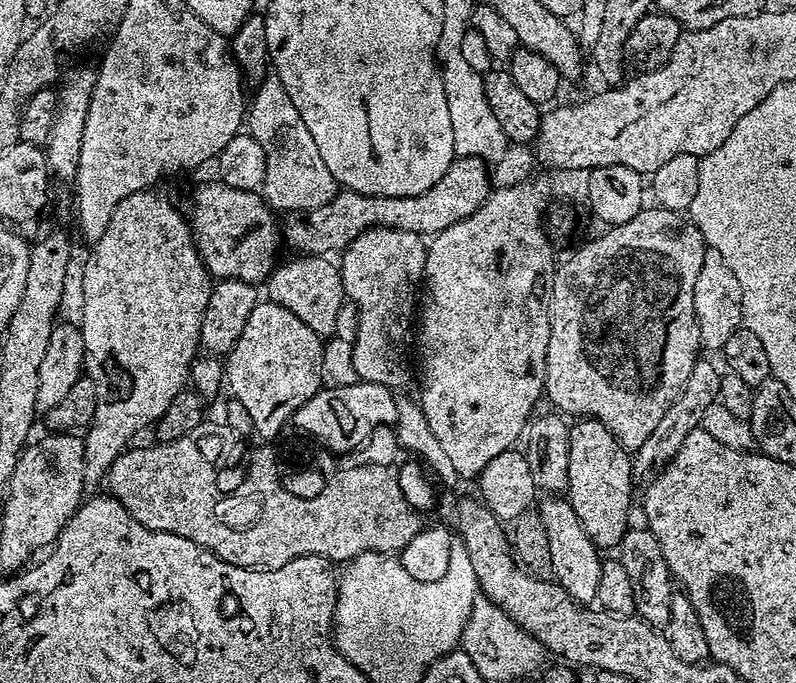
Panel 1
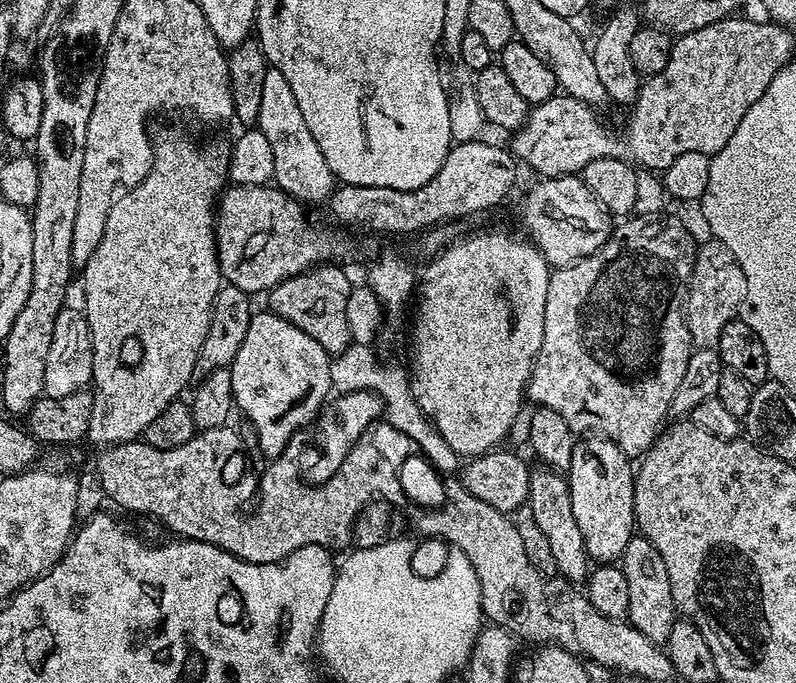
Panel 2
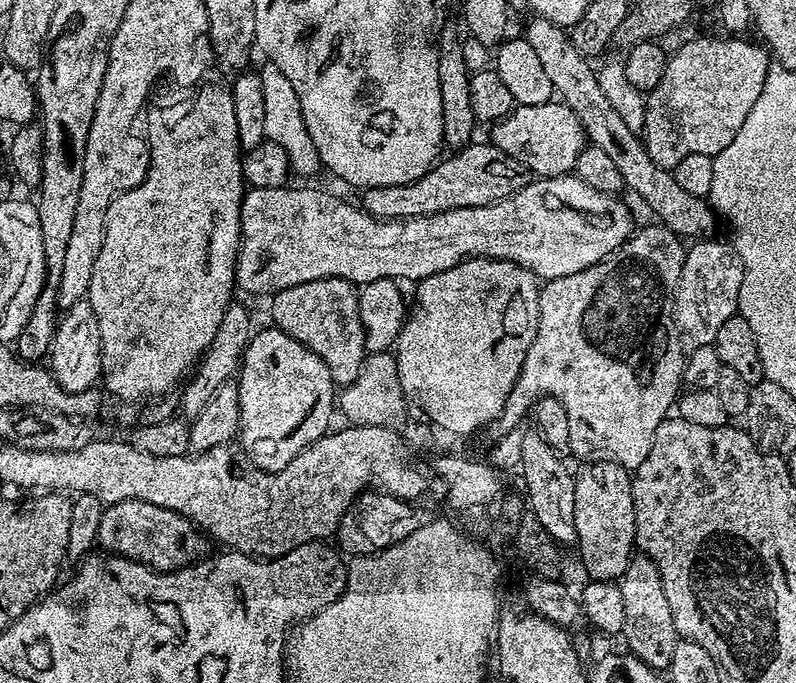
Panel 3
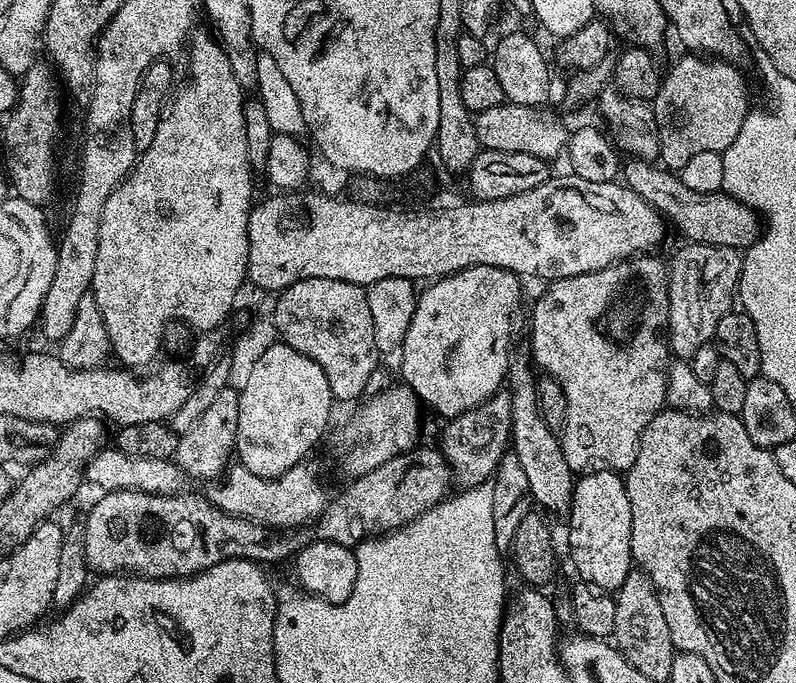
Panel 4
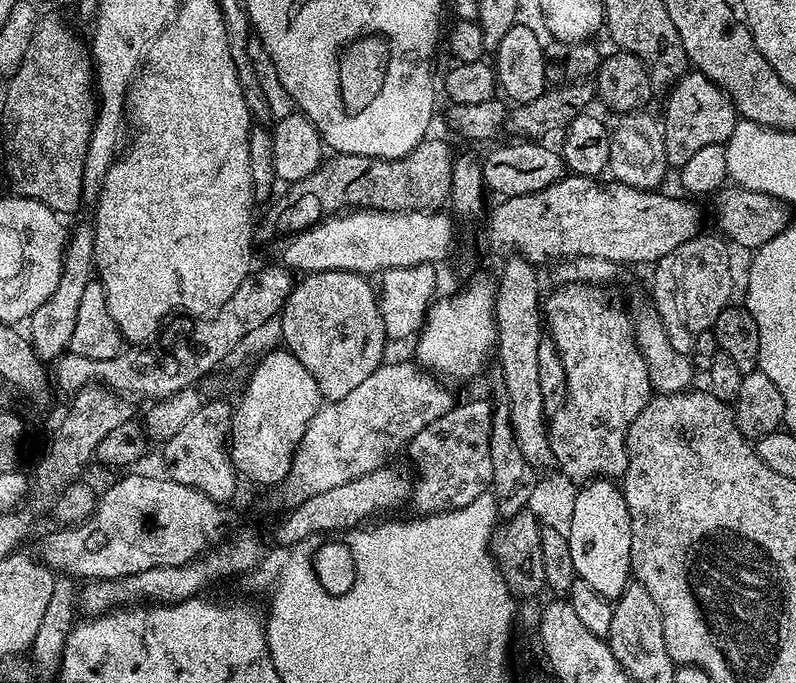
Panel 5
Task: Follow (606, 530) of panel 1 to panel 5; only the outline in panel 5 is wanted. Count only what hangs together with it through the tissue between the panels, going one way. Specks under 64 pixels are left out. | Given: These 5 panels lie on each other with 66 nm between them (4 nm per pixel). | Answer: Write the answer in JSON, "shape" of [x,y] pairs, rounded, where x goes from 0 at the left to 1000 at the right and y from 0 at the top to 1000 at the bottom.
{"shape":[[[755,700],[735,707],[721,729],[721,753],[716,753],[716,779],[712,785],[716,818],[725,845],[736,858],[751,864],[765,881],[773,881],[786,864],[794,843],[794,813],[791,811],[791,747],[786,747],[786,729],[768,701]]]}

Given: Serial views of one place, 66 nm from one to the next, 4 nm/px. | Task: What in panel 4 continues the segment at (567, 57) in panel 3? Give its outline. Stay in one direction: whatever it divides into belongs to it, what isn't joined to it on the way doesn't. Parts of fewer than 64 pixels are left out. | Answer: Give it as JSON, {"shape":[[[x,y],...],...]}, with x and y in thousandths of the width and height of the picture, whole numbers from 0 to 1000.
{"shape":[[[790,233],[783,242],[781,264],[791,278],[796,278],[796,284],[802,284],[802,290],[812,290],[812,296],[817,296],[817,302],[822,302],[822,307],[827,307],[843,332],[845,328],[861,346],[861,353],[938,366],[955,347],[957,322],[946,305],[927,296],[927,290],[916,287],[908,278],[892,284],[867,278],[867,272],[862,272],[848,250],[828,239]]]}

